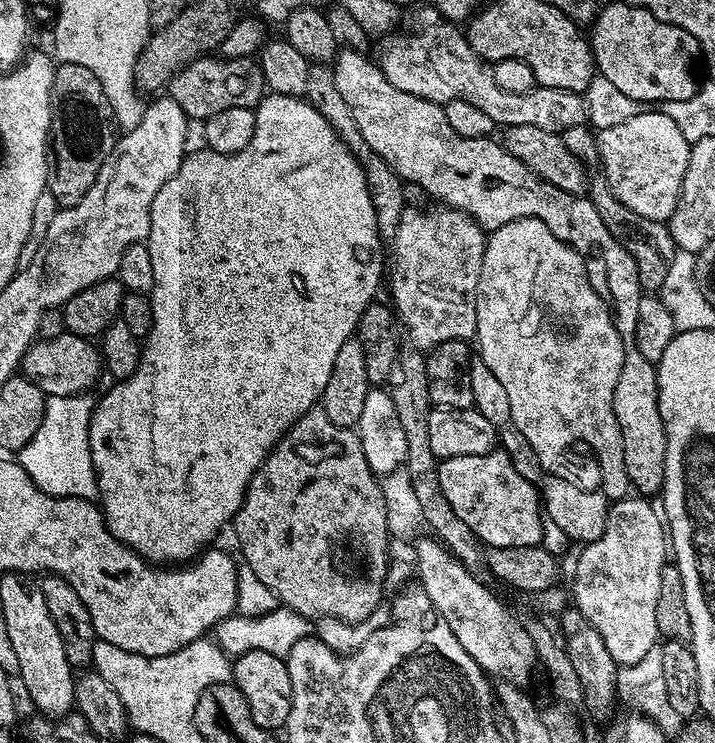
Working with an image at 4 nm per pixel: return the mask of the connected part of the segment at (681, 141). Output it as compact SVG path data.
M651 110L648 113L638 114L637 117L628 118L626 122L616 126L610 126L609 129L597 131L596 141L600 168L612 193L626 206L630 206L634 214L642 214L642 218L667 222L680 201L682 182L686 178L686 170L690 162L690 141L682 134L682 130L678 130L675 122L671 118L666 118L666 114Z

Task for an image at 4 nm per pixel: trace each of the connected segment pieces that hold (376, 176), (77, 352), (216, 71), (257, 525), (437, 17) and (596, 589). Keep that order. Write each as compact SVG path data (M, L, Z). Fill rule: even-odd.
M313 63L310 66L310 79L307 82L307 100L310 104L331 122L333 130L340 135L342 142L353 154L356 160L364 167L364 176L368 180L368 189L370 198L374 202L374 212L378 218L378 230L380 238L385 242L390 242L396 236L398 222L402 222L402 214L406 207L406 201L403 198L403 186L405 181L393 172L391 166L386 163L370 146L366 146L366 138L362 138L362 130L358 129L342 93L338 91L338 86L334 84L334 76L329 65Z
M61 331L61 336L53 340L37 339L26 350L22 374L34 386L44 391L45 397L50 396L78 396L87 393L102 376L102 352L96 348L91 339L86 336L75 336L72 332Z
M212 54L203 55L183 65L170 81L171 98L179 104L189 121L192 122L209 120L214 114L222 114L222 110L231 108L255 109L265 95L264 75L259 63L252 58L225 60ZM252 67L254 67L254 90L244 90L248 76L252 78ZM236 76L238 76L238 82L236 86L232 86Z
M323 407L311 408L284 437L272 448L272 452L264 461L254 478L248 483L242 506L236 511L234 529L236 540L240 543L240 552L244 555L243 563L258 576L258 581L269 587L279 603L290 611L296 611L311 622L324 616L333 616L348 624L358 624L367 619L376 608L381 607L384 596L384 583L390 579L388 571L390 557L390 533L388 531L388 515L386 514L386 498L378 476L372 472L363 453L362 442L357 433L350 428L334 426L330 418L326 418Z
M425 6L420 8L412 16L412 33L403 40L397 34L389 35L380 44L380 56L378 63L382 74L390 82L390 86L398 86L398 90L406 90L406 94L414 94L418 98L426 98L430 102L441 106L457 100L458 102L470 102L478 106L498 126L505 129L522 126L538 126L538 130L547 132L565 132L570 126L578 126L585 123L585 97L579 92L567 92L566 90L554 90L553 88L532 88L526 94L506 94L498 82L494 82L489 61L483 60L470 46L467 35L460 32L453 21L447 20L437 8Z
M632 494L623 500L615 501L609 507L608 521L605 524L605 532L597 540L591 543L585 543L582 550L582 558L578 558L578 570L576 571L574 579L571 581L572 592L570 588L570 596L574 599L574 606L582 614L586 614L586 622L590 622L590 626L594 626L594 630L598 630L598 634L602 636L602 642L606 642L606 650L610 650L610 658L614 658L614 662L618 666L626 664L633 664L634 662L642 662L645 654L650 654L650 650L657 647L658 637L660 632L658 630L657 619L655 618L655 611L658 603L658 592L661 589L662 570L666 565L666 561L670 556L670 544L666 539L666 524L662 519L661 513L652 505L653 501L648 498L641 498L639 495Z

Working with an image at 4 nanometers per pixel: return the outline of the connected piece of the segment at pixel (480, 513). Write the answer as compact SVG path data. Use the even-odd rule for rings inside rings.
M493 450L481 456L455 456L439 461L439 465L438 482L442 482L446 502L450 502L454 514L474 530L481 545L505 548L541 543L546 521L541 493L533 481L526 481L514 470L503 450Z

